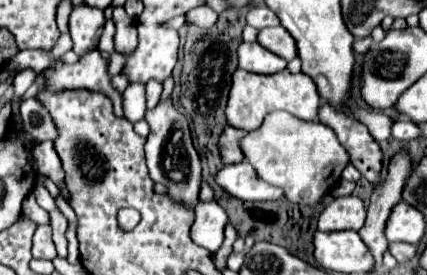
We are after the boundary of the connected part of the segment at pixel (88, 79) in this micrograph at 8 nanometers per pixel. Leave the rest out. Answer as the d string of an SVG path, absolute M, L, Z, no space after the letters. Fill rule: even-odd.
M98 49L84 55L80 63L66 65L60 61L54 61L48 67L46 73L46 85L54 91L64 89L88 89L88 91L100 91L104 95L110 95L114 99L114 111L116 115L122 115L122 95L112 87L112 77L108 73L108 61L100 55Z

